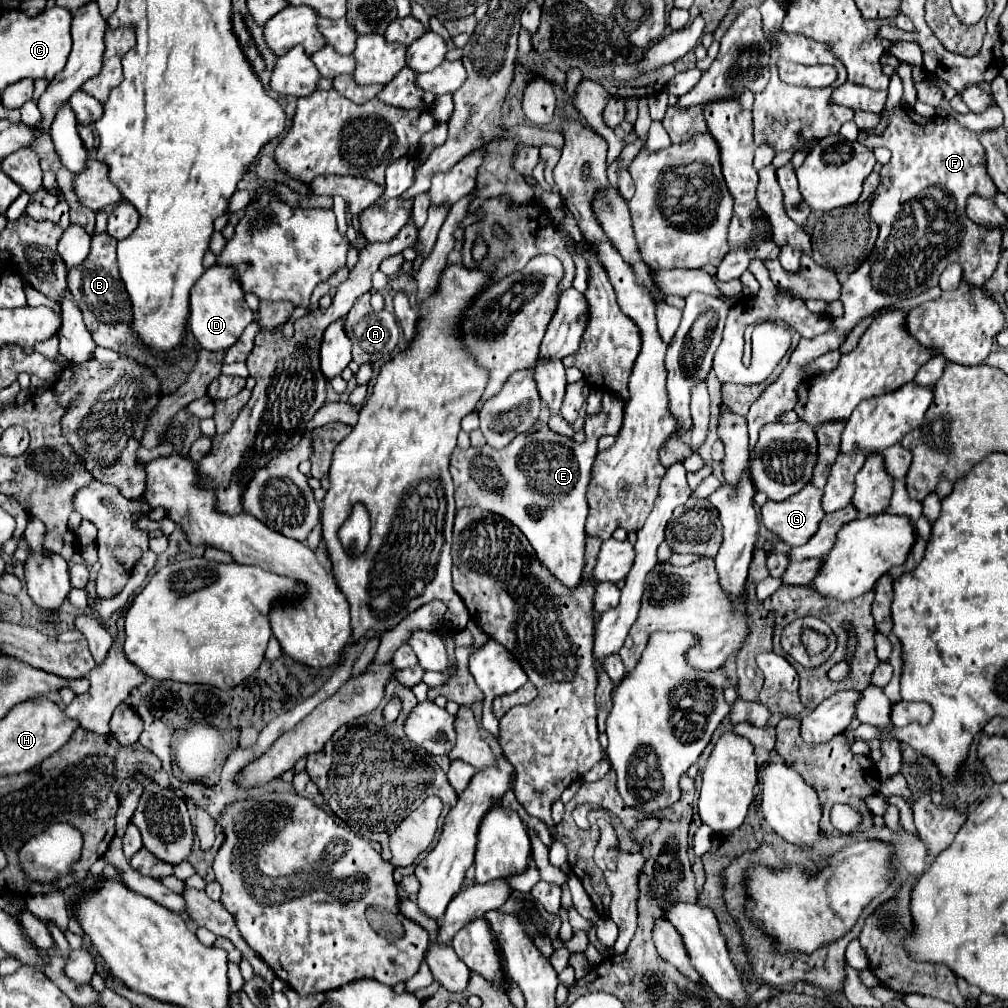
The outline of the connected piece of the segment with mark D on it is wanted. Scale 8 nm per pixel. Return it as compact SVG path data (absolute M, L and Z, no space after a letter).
M223 265L209 267L191 289L187 329L195 335L195 339L203 349L209 351L229 349L237 341L241 331L253 321L253 317L255 317L253 311L243 299L243 289L233 267L223 267Z

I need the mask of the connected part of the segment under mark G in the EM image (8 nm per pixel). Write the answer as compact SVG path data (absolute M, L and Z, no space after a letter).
M807 485L799 495L791 495L791 499L781 502L767 500L761 507L761 521L775 533L775 537L783 539L791 547L803 545L811 535L815 535L825 517L821 499L823 489Z

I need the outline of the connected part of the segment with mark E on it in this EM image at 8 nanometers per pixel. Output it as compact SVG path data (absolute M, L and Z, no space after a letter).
M603 391L601 411L595 415L587 415L587 419L585 419L587 439L581 445L569 437L553 433L549 427L539 427L539 429L521 433L503 449L493 449L491 445L469 447L469 449L455 447L455 451L451 455L451 475L453 475L453 483L455 483L457 507L479 505L479 507L485 507L485 511L493 511L493 513L507 517L529 539L541 565L551 575L555 575L563 587L575 589L581 583L581 573L585 567L585 539L587 539L585 519L589 513L585 493L587 493L587 485L591 479L593 459L597 455L597 439L599 439L599 435L617 435L617 431L621 427L623 405L625 405L625 401L619 393Z

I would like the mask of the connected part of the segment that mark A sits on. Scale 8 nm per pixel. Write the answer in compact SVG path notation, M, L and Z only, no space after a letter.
M371 293L361 295L355 301L355 305L351 307L351 311L347 313L347 331L349 331L349 337L353 341L353 361L357 365L385 359L387 355L393 353L393 349L397 347L397 339L399 339L399 327L397 327L393 313L389 313L385 309L379 313L373 311L369 305L369 299L371 299Z

